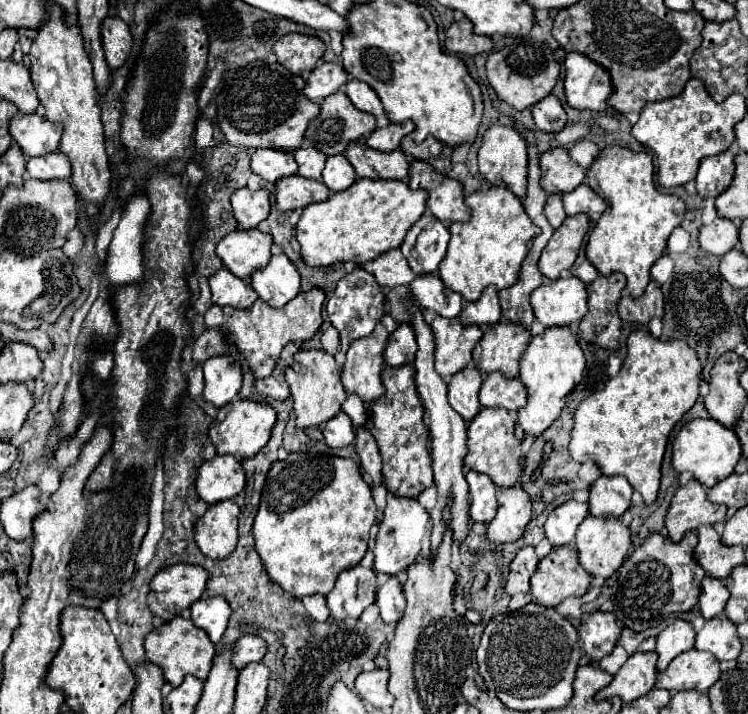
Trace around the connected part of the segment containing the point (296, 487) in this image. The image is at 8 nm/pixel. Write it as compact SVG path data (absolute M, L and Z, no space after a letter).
M293 452L287 460L275 462L267 474L253 524L255 550L261 556L269 578L287 594L303 598L311 594L325 596L329 592L327 606L331 618L335 622L347 618L357 620L363 610L377 600L375 570L357 566L367 552L369 528L375 522L375 516L377 506L371 488L353 460Z

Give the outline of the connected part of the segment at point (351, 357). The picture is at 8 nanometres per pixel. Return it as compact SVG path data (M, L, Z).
M377 324L373 334L355 340L347 352L347 362L341 372L341 380L347 394L357 394L363 402L373 402L385 394L381 384L383 348L389 332L383 324Z

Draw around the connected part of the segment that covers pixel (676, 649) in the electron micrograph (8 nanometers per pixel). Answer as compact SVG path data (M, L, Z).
M675 620L671 626L667 626L663 632L659 632L657 636L657 668L665 670L669 666L669 662L681 654L695 648L695 630L691 626L691 622L685 620Z

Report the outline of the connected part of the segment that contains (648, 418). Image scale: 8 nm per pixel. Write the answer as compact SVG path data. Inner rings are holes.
M645 330L631 332L627 338L627 358L619 374L611 378L601 392L587 396L577 406L573 418L571 458L579 464L591 460L605 474L589 490L589 512L593 516L603 520L609 516L621 518L631 506L633 490L641 492L645 504L655 502L669 432L697 402L699 382L701 362L689 344L681 340L659 342Z

